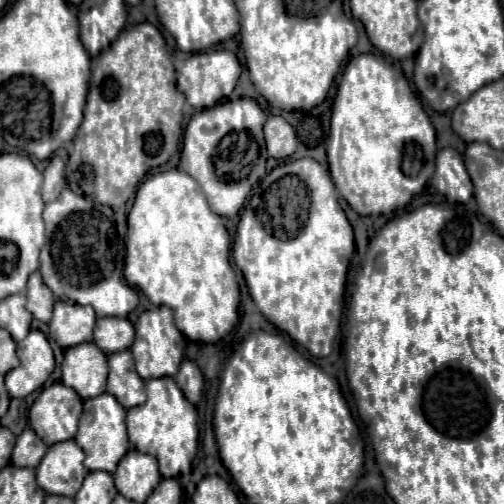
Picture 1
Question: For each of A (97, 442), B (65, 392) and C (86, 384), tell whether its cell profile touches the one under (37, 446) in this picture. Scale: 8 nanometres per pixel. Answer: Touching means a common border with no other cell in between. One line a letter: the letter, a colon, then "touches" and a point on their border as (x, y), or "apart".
A: apart
B: touches (37, 435)
C: apart

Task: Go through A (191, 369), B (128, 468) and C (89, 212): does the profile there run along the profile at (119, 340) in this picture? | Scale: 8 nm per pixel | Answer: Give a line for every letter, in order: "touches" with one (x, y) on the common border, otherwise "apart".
A: apart
B: apart
C: touches (113, 316)

